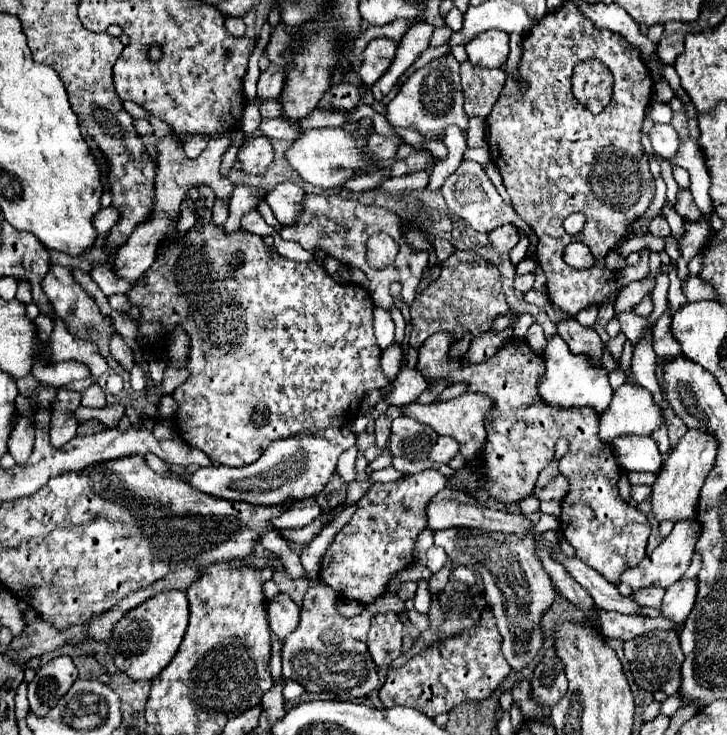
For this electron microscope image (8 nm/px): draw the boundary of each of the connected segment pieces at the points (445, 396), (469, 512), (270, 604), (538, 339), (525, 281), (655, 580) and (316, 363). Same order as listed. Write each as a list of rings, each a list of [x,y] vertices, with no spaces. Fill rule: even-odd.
[[[454,383],[454,385],[450,385],[438,399],[442,399],[442,401],[448,401],[448,399],[452,399],[452,397],[458,397],[458,395],[462,395],[464,391],[468,389],[468,383]]]
[[[444,487],[440,493],[434,495],[432,501],[426,507],[426,515],[428,515],[428,528],[432,529],[432,531],[448,529],[448,527],[470,527],[470,529],[516,533],[516,535],[524,537],[534,527],[534,523],[530,519],[526,519],[524,515],[514,515],[514,513],[482,507],[472,495],[468,495],[464,491],[458,491],[458,489],[452,489],[452,487]]]
[[[278,593],[276,597],[266,599],[266,613],[270,631],[280,639],[292,633],[300,621],[300,607],[286,593]]]
[[[532,323],[528,335],[526,335],[526,341],[528,341],[528,347],[532,349],[532,353],[544,353],[544,345],[546,345],[546,337],[544,337],[544,331],[540,325]]]
[[[528,273],[528,275],[518,275],[518,277],[514,279],[514,289],[516,289],[516,291],[528,293],[532,287],[534,287],[534,273]]]
[[[696,517],[688,519],[688,521],[678,521],[672,529],[672,533],[662,541],[662,545],[644,557],[644,561],[626,571],[624,575],[620,577],[621,583],[628,583],[634,591],[638,589],[644,589],[644,587],[650,587],[650,585],[658,585],[658,587],[670,587],[672,583],[676,583],[688,569],[690,565],[690,559],[692,559],[692,553],[694,553],[694,547],[696,547],[696,541],[700,537],[700,521],[696,521]]]
[[[208,223],[204,227],[198,227],[198,231],[188,231],[182,239],[176,239],[174,245],[162,245],[160,253],[156,257],[156,263],[146,271],[146,279],[140,279],[130,291],[130,303],[142,307],[142,319],[148,321],[162,321],[166,335],[180,323],[188,335],[190,335],[190,359],[188,359],[188,371],[190,379],[176,387],[172,397],[178,401],[178,413],[176,413],[176,423],[180,427],[180,439],[192,445],[194,449],[204,451],[214,463],[218,465],[228,465],[228,467],[244,467],[254,463],[264,449],[282,437],[290,437],[296,433],[296,429],[324,429],[324,427],[340,427],[340,425],[350,425],[358,417],[358,407],[364,395],[370,389],[384,389],[390,385],[388,377],[384,375],[380,367],[380,355],[382,349],[378,347],[378,341],[374,337],[372,329],[372,311],[374,311],[374,301],[370,293],[358,285],[340,285],[336,283],[324,267],[318,263],[326,255],[324,253],[314,253],[316,261],[314,263],[296,263],[286,257],[272,257],[268,253],[268,247],[264,245],[262,237],[252,235],[248,231],[234,231],[234,233],[224,233],[222,227],[216,227],[214,223]],[[236,253],[244,255],[244,263],[238,267],[232,267],[236,261]]]

